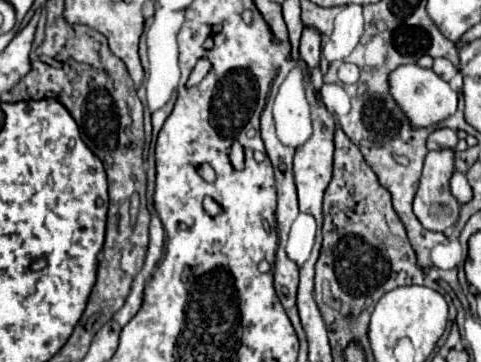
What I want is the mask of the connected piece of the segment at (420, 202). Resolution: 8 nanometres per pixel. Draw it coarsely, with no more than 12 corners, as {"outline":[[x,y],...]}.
{"outline":[[455,152],[425,156],[413,212],[449,232],[461,206],[449,190]]}

